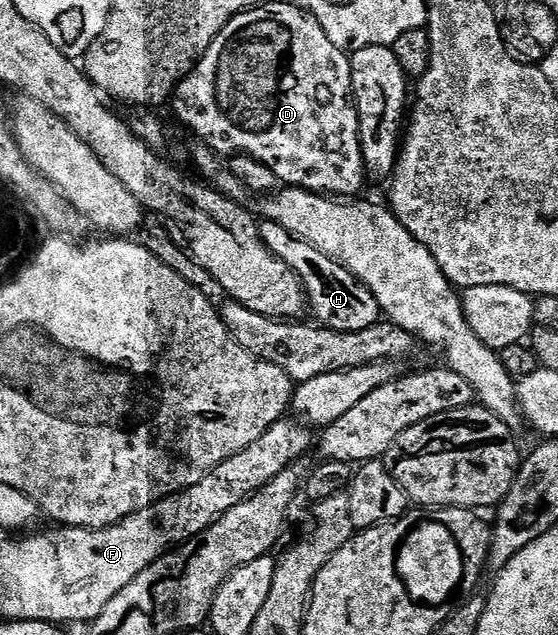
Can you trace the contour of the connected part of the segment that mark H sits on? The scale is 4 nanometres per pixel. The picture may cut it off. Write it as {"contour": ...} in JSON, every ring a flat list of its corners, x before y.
{"contour":[[267,219,260,221,261,237,265,244,275,253,295,274,299,274,301,285,305,288,308,307,317,315,316,323,326,328,334,328,336,332,354,332,355,330,367,330,367,326,378,323,383,313,379,302,375,302,375,294,367,290,365,284,361,284,338,260,323,254,315,246,311,246,300,236,283,230,275,222]]}

